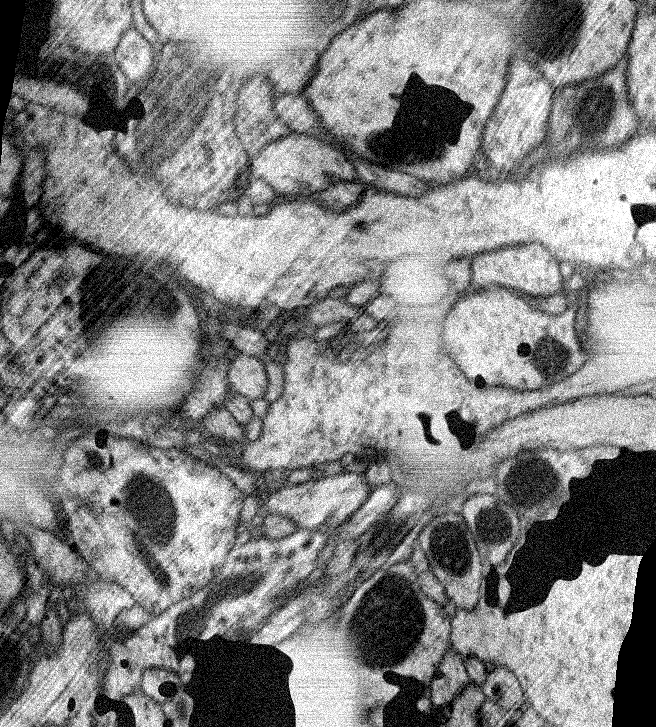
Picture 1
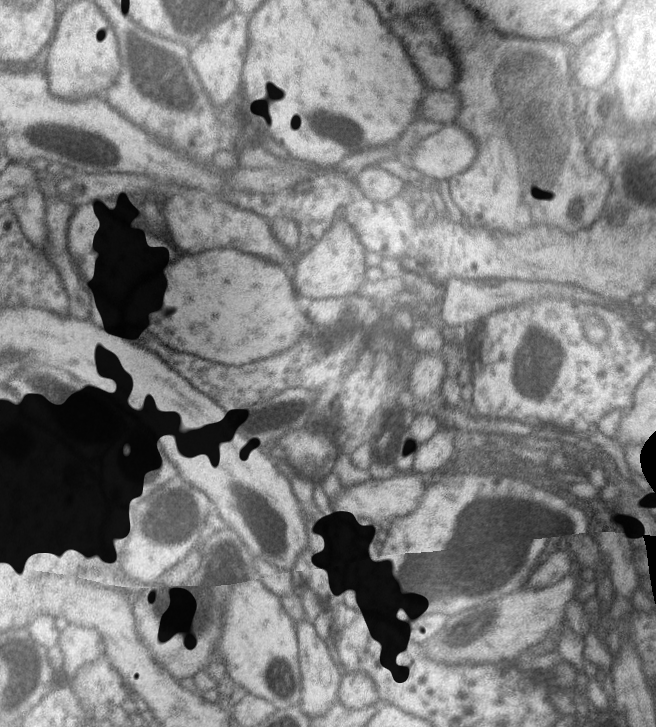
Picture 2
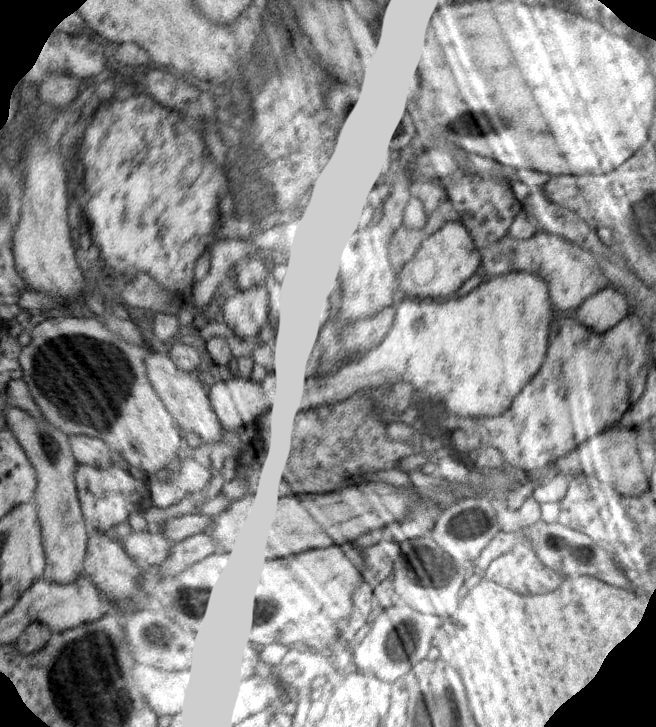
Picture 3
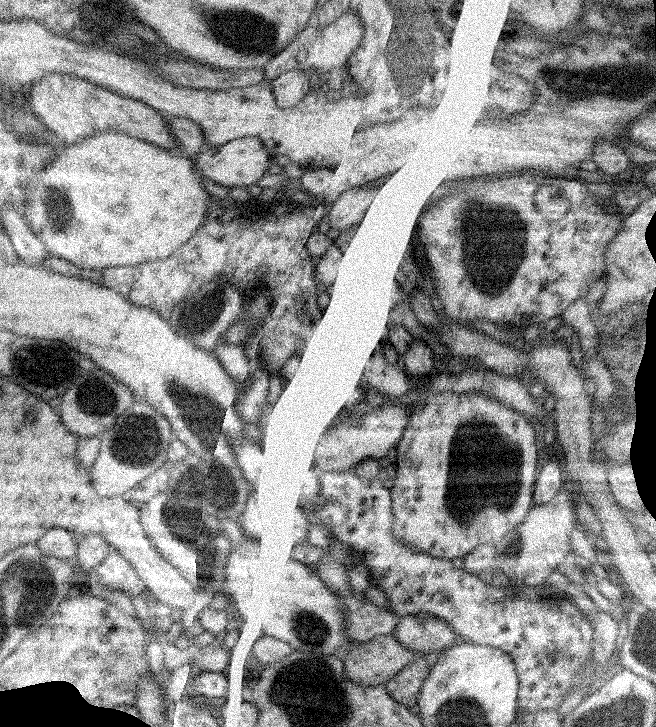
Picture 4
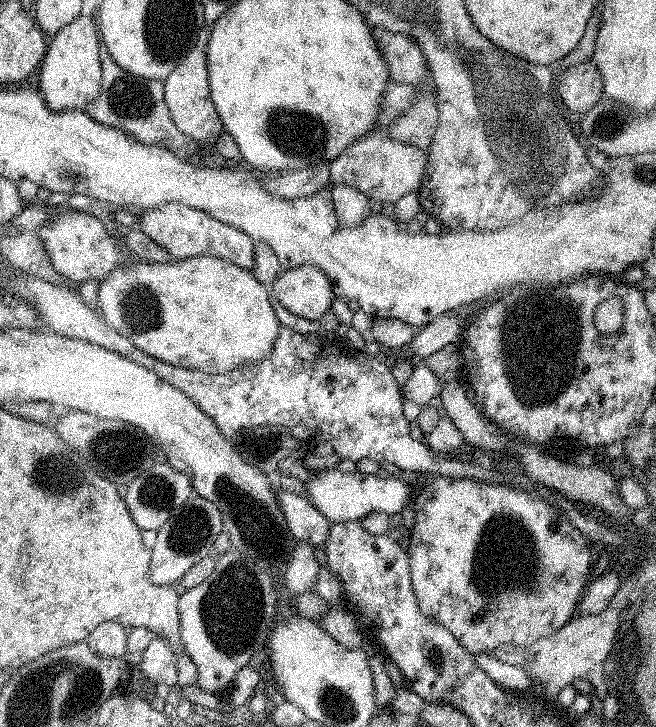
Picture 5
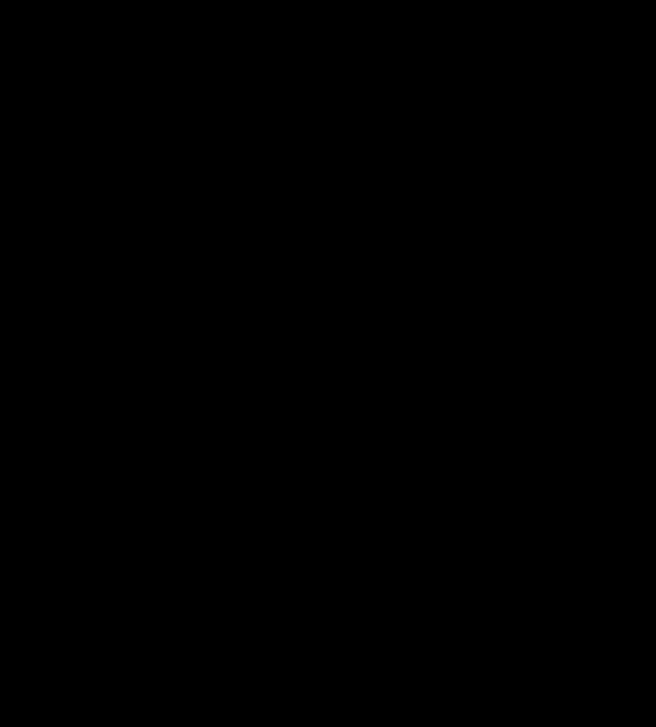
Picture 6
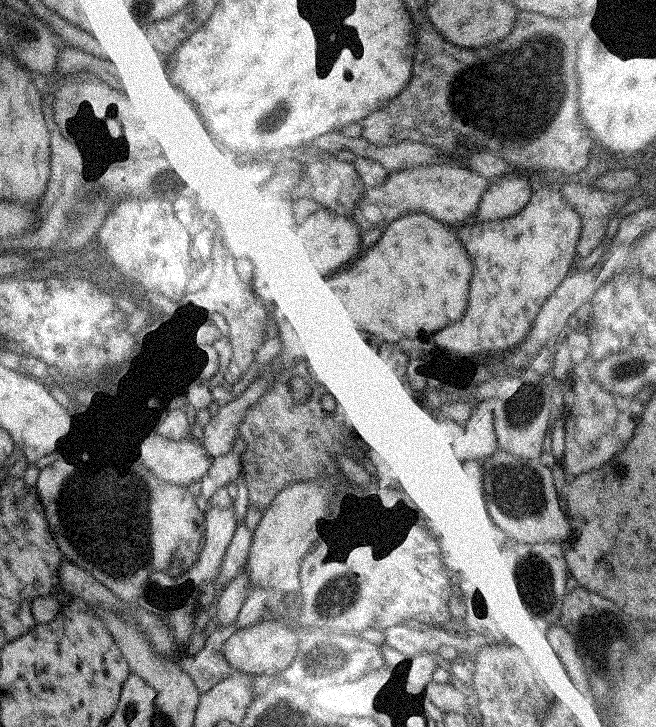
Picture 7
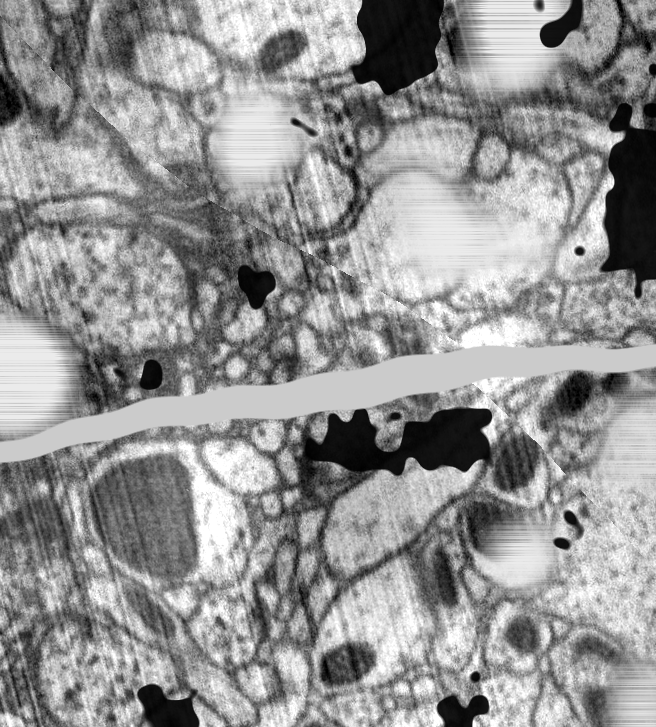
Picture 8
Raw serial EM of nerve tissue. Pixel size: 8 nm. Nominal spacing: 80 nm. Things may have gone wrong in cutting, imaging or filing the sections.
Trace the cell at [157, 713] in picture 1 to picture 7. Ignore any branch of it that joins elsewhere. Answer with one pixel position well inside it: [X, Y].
[161, 715]

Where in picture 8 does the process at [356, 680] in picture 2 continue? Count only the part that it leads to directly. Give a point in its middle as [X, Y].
[260, 683]

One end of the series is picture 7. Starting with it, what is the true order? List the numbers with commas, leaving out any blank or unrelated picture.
7, 3, 8, 2, 4, 5, 1

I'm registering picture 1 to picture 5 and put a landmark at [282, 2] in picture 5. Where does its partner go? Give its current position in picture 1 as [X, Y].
[415, 25]

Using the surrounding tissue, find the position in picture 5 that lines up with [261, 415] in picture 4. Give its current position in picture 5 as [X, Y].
[331, 488]

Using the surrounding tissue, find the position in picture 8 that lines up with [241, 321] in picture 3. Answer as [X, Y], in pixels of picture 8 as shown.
[245, 338]

